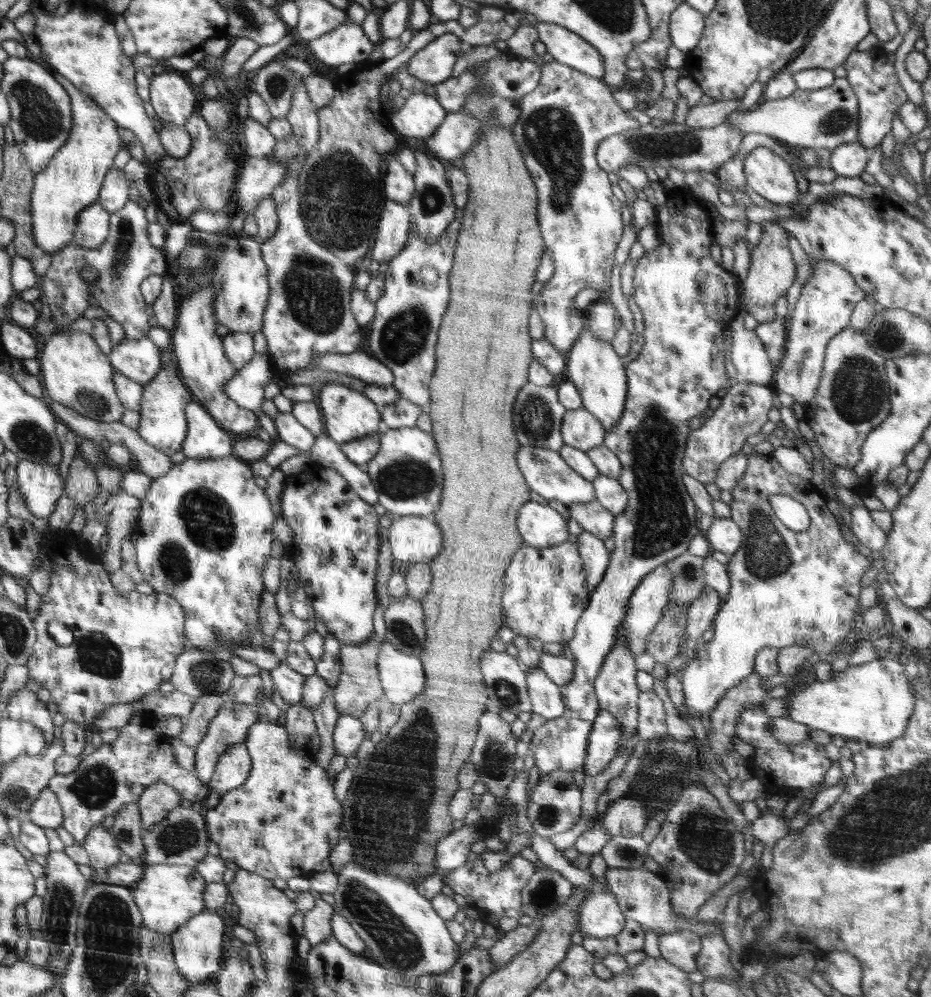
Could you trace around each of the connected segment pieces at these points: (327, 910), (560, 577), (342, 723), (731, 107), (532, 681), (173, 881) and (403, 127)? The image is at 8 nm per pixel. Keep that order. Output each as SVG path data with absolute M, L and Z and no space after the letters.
M321 898L315 900L314 908L311 908L303 918L303 937L308 940L311 946L327 941L332 936L331 918L334 914L332 905Z
M566 540L547 548L534 548L524 542L515 552L505 572L501 597L503 623L516 635L545 642L567 643L574 637L576 624L589 603L583 561L577 543Z
M340 714L333 731L335 754L348 758L357 752L365 730L359 718L349 714Z
M739 100L716 101L709 106L701 103L688 110L685 124L691 126L690 128L714 128L723 124L727 116L738 109L738 105L740 105Z
M532 667L526 671L531 713L539 714L547 720L559 717L565 711L561 688L540 667Z
M155 864L145 866L142 878L131 889L141 911L143 925L155 933L170 936L195 914L205 910L203 894L206 885L193 866Z
M420 92L406 99L403 108L395 109L390 120L393 129L405 138L426 140L434 135L446 116L447 111L440 106L436 96Z

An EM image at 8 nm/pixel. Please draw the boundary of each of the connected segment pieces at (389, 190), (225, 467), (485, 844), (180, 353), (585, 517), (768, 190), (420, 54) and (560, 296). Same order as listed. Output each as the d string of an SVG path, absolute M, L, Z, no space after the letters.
M396 157L386 161L383 170L382 185L386 200L407 205L415 191L413 174L408 172Z
M234 454L227 457L214 457L213 459L208 457L185 458L181 463L173 464L166 474L153 479L146 496L141 498L141 513L137 520L137 525L130 534L133 538L134 547L136 548L137 564L144 576L144 582L152 587L154 592L166 594L180 603L182 611L186 615L184 622L186 639L194 647L202 649L222 648L221 654L225 656L230 648L217 647L216 632L222 633L222 637L232 643L231 649L237 646L253 646L254 648L271 650L272 643L275 640L273 637L262 638L262 632L258 630L258 627L260 627L258 608L261 604L261 597L265 593L263 571L271 559L270 553L273 540L271 530L275 523L275 517L274 513L272 513L270 501L268 501L268 495L266 495L264 489L256 486L254 475L251 471L250 463L240 457L234 456Z
M493 832L484 834L478 842L473 842L470 854L466 862L454 870L447 872L444 877L444 885L449 886L455 892L462 904L472 904L476 908L484 908L490 914L496 916L510 916L519 919L522 915L521 890L526 886L528 879L535 873L536 866L519 854L510 858L504 868L496 872L489 871L481 861L481 854L493 850L494 852L506 850L506 846Z
M204 285L197 291L189 292L183 299L179 305L175 328L170 333L172 356L192 399L202 405L222 428L247 436L247 432L260 426L259 413L238 406L225 392L225 384L232 380L238 370L226 358L223 337L216 333L214 301L215 288L212 285Z
M596 499L582 504L566 505L569 514L584 531L591 532L603 541L613 536L615 514L602 506Z
M756 148L744 160L747 185L776 205L790 205L799 198L796 176L786 160L768 148Z
M454 33L442 34L411 56L407 70L424 84L441 84L451 78L462 46L461 40Z
M556 61L548 62L541 67L538 87L521 99L520 117L512 126L524 166L530 170L536 187L541 237L554 261L553 277L545 282L544 289L534 298L533 306L543 320L544 338L566 358L586 325L586 314L582 315L576 309L574 297L584 288L610 290L614 251L625 227L620 211L622 204L612 193L608 173L598 164L596 149L608 136L636 129L639 123L624 112L612 94L612 88L602 79L587 76Z

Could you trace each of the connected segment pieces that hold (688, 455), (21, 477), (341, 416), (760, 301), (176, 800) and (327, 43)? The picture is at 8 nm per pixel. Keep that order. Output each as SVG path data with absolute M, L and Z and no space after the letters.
M737 380L723 391L720 405L700 428L691 430L686 441L685 455L682 459L686 474L703 483L713 483L718 467L730 456L738 454L746 444L746 438L761 432L768 422L769 410L773 407L776 391L773 386L759 385Z
M19 459L15 471L16 488L21 490L26 506L34 516L48 519L58 499L64 496L59 468Z
M332 382L317 386L317 402L323 412L325 434L334 442L345 443L381 432L381 411L363 392Z
M763 221L761 224L762 234L760 240L754 246L752 252L749 252L751 263L748 276L746 281L740 285L745 296L745 300L741 304L743 313L746 308L753 307L754 305L763 307L772 305L774 307L774 302L780 296L786 294L796 278L796 265L792 260L792 253L788 246L789 232L782 228L782 226L770 224L768 221Z
M153 782L141 794L136 803L141 806L142 822L146 832L152 832L153 824L160 822L168 812L180 805L180 793L165 782Z
M348 15L346 22L337 26L334 30L331 30L328 34L323 34L321 37L315 38L314 41L307 42L307 47L310 49L313 60L317 66L324 67L338 67L342 64L348 64L348 62L358 65L366 61L376 48L366 34L364 34L361 25L352 23Z

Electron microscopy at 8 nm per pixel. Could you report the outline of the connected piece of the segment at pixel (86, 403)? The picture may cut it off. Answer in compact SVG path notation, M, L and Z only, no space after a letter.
M82 329L55 332L43 345L39 367L45 397L96 422L116 422L122 418L126 408L117 394L115 370L109 356L102 352L93 335Z

